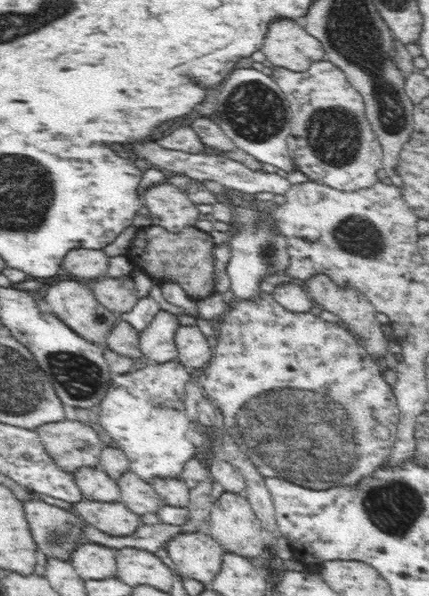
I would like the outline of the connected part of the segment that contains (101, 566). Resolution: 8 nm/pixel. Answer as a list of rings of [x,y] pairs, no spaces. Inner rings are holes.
[[[91,542],[76,546],[69,562],[83,580],[114,578],[117,569],[115,549]]]

